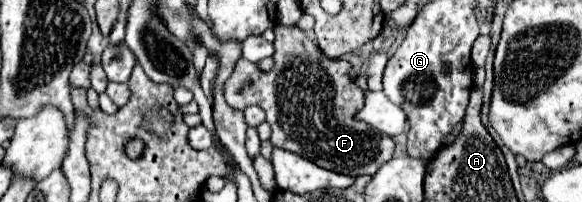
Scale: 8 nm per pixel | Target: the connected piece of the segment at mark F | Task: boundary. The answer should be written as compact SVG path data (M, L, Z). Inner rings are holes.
M276 23L274 33L274 69L262 73L258 65L240 59L224 87L228 105L234 109L244 109L252 103L260 105L272 127L270 141L274 147L298 153L318 167L336 173L352 177L374 175L392 159L394 141L356 119L356 113L364 105L364 91L350 77L352 63L326 57L296 25L286 27Z

